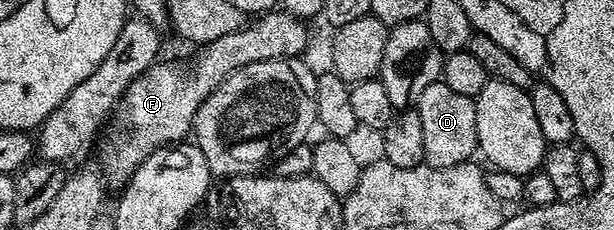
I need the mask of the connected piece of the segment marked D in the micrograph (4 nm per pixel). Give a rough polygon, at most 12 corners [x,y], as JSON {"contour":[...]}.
{"contour":[[443,82],[426,86],[424,163],[445,168],[477,155],[476,101]]}

